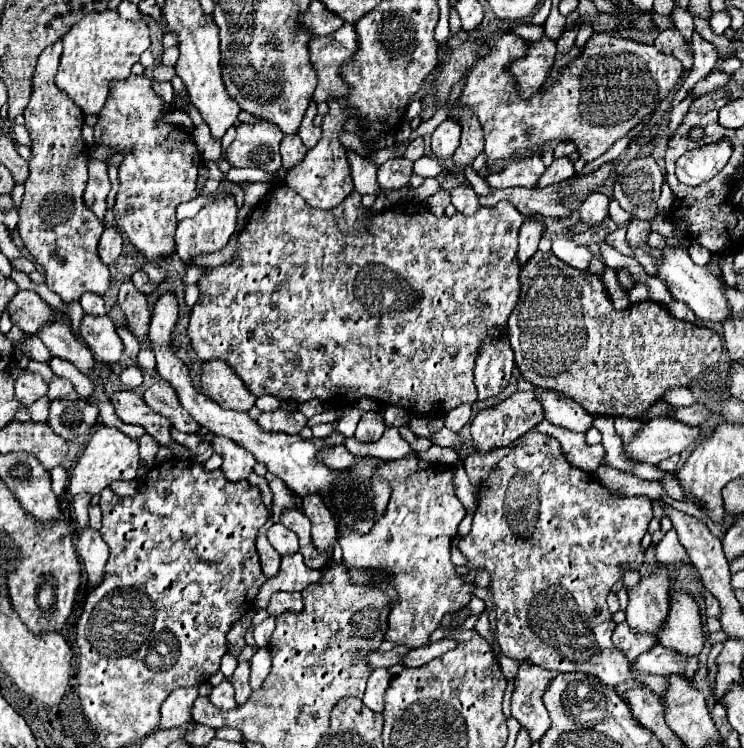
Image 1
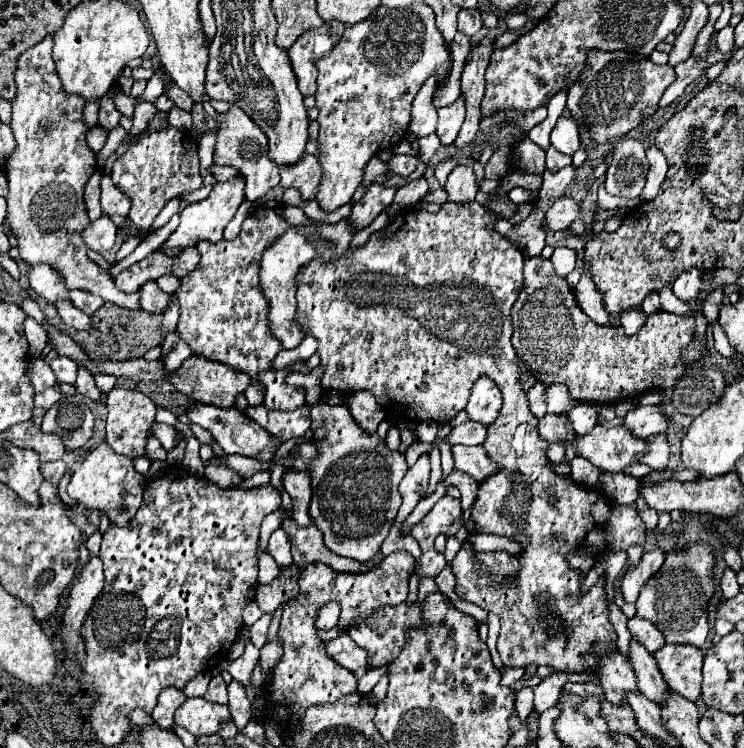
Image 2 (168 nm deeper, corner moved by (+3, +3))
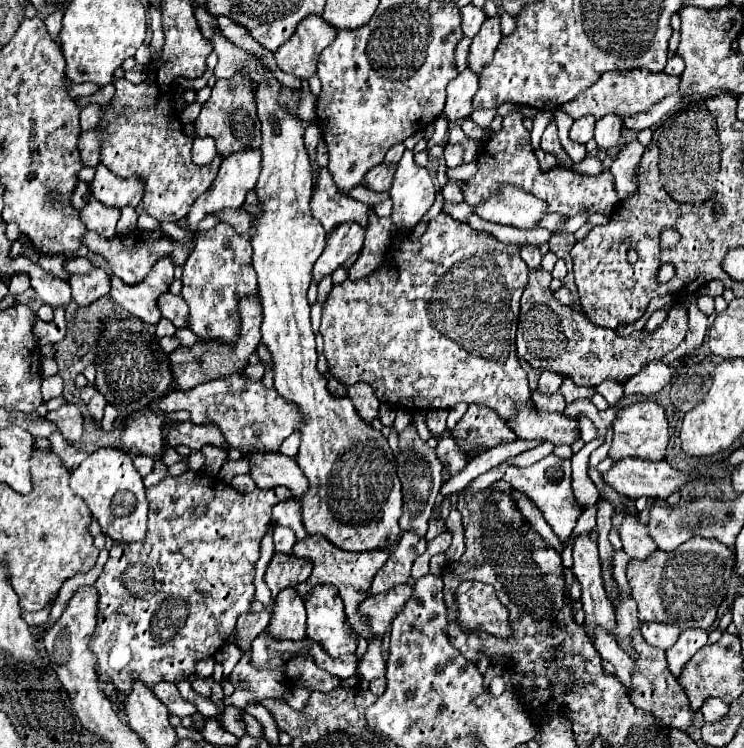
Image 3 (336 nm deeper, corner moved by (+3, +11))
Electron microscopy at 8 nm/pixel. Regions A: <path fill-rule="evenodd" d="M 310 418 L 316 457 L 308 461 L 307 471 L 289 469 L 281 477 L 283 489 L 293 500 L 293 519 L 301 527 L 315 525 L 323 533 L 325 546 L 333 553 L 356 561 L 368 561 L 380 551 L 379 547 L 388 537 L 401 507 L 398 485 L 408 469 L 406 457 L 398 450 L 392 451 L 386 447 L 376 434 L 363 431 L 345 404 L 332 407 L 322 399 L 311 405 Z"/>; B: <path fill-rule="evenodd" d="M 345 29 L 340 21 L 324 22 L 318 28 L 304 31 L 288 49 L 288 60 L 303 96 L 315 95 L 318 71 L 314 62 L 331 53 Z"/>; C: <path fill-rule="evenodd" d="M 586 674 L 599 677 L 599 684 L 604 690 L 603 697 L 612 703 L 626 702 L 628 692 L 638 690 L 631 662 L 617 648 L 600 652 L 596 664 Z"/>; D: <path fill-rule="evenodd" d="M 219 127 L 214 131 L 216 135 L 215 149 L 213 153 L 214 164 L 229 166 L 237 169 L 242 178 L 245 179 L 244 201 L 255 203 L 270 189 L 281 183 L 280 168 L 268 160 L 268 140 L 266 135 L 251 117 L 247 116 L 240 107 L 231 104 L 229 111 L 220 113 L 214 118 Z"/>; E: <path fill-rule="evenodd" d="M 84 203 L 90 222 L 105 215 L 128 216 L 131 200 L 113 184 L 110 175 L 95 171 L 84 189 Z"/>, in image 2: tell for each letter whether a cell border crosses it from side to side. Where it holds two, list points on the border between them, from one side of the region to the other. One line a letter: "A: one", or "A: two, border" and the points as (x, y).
A: two, border (307, 470), (310, 476), (311, 489), (307, 514), (312, 523)
B: one
C: one
D: one
E: two, border (102, 174), (99, 181), (99, 205), (102, 213)

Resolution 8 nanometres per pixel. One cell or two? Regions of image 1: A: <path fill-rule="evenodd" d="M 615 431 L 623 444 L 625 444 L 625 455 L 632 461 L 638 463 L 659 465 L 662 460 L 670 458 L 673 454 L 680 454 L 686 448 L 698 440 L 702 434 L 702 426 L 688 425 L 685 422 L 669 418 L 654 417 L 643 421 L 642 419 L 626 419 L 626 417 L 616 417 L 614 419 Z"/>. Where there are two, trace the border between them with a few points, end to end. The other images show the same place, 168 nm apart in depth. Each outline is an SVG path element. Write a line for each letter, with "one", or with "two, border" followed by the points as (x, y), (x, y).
A: two, border (644, 421), (641, 430), (630, 443), (625, 445)

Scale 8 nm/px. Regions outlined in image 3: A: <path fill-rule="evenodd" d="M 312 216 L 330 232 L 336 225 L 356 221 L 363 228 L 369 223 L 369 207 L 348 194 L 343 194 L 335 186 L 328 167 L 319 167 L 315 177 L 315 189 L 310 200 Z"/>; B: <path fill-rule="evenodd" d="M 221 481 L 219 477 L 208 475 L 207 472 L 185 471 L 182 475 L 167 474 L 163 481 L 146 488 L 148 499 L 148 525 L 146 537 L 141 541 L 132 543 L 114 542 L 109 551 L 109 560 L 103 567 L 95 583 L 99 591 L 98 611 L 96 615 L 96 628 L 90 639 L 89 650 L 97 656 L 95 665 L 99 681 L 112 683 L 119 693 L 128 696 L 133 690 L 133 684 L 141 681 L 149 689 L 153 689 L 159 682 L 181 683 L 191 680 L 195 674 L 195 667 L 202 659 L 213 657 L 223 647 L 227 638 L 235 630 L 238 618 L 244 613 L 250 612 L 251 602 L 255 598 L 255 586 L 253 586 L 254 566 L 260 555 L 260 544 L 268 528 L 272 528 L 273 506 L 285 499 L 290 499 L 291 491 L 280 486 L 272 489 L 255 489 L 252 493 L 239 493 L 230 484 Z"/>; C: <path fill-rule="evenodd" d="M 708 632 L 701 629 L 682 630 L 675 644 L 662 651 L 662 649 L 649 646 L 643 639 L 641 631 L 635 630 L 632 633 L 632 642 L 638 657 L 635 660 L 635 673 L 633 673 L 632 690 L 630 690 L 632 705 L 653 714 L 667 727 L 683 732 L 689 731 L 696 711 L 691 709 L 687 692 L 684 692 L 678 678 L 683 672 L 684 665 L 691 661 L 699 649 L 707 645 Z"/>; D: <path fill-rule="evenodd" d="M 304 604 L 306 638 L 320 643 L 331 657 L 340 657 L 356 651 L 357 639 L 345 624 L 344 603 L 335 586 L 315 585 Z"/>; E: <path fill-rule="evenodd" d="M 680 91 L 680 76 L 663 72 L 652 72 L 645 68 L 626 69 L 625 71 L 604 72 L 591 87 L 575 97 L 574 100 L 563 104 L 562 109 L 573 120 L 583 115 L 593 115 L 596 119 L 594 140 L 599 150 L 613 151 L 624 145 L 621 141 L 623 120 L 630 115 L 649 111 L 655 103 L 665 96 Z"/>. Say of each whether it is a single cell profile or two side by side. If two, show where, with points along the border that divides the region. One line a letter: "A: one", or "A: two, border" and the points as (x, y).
A: one
B: one
C: two, border (665, 651), (664, 655), (668, 670), (678, 677)
D: one
E: two, border (621, 119), (614, 113), (608, 113), (596, 120)

